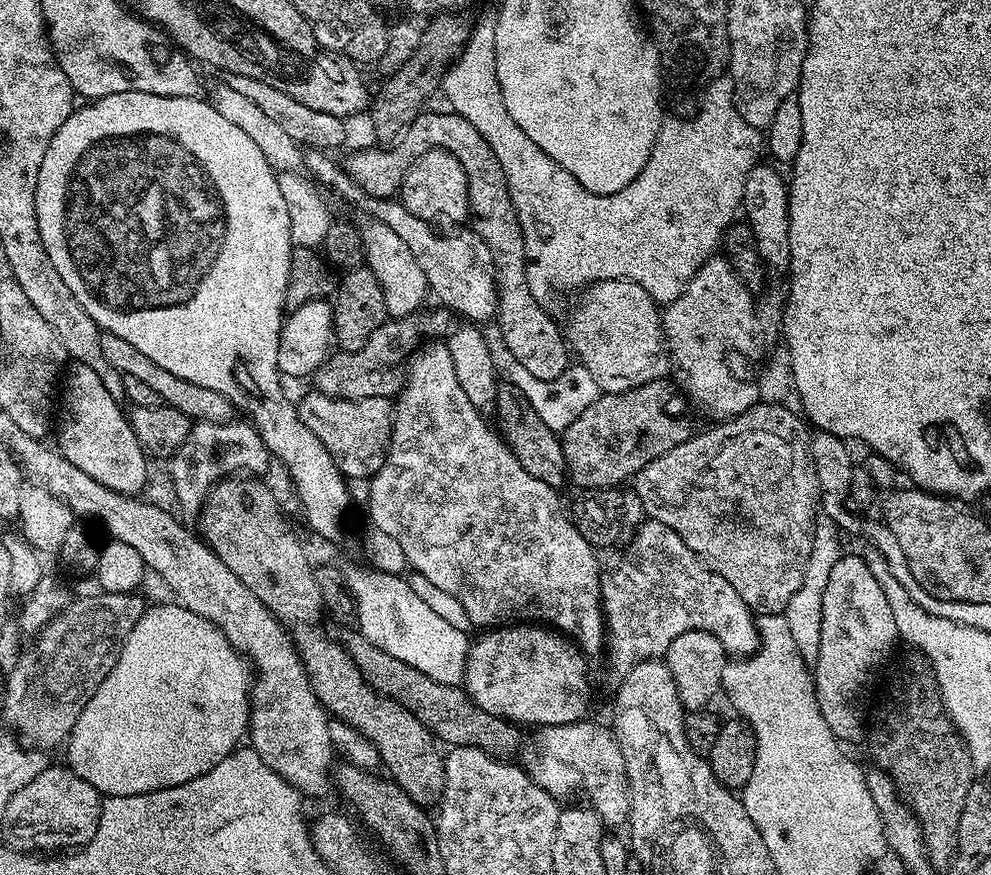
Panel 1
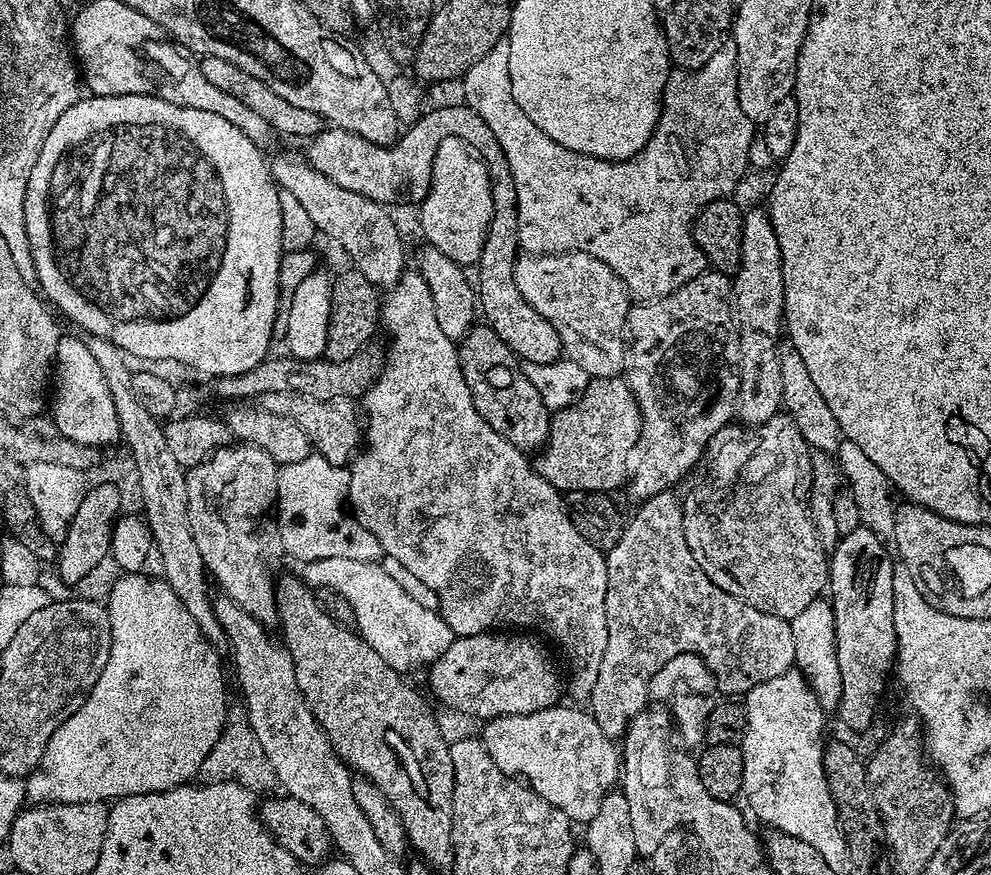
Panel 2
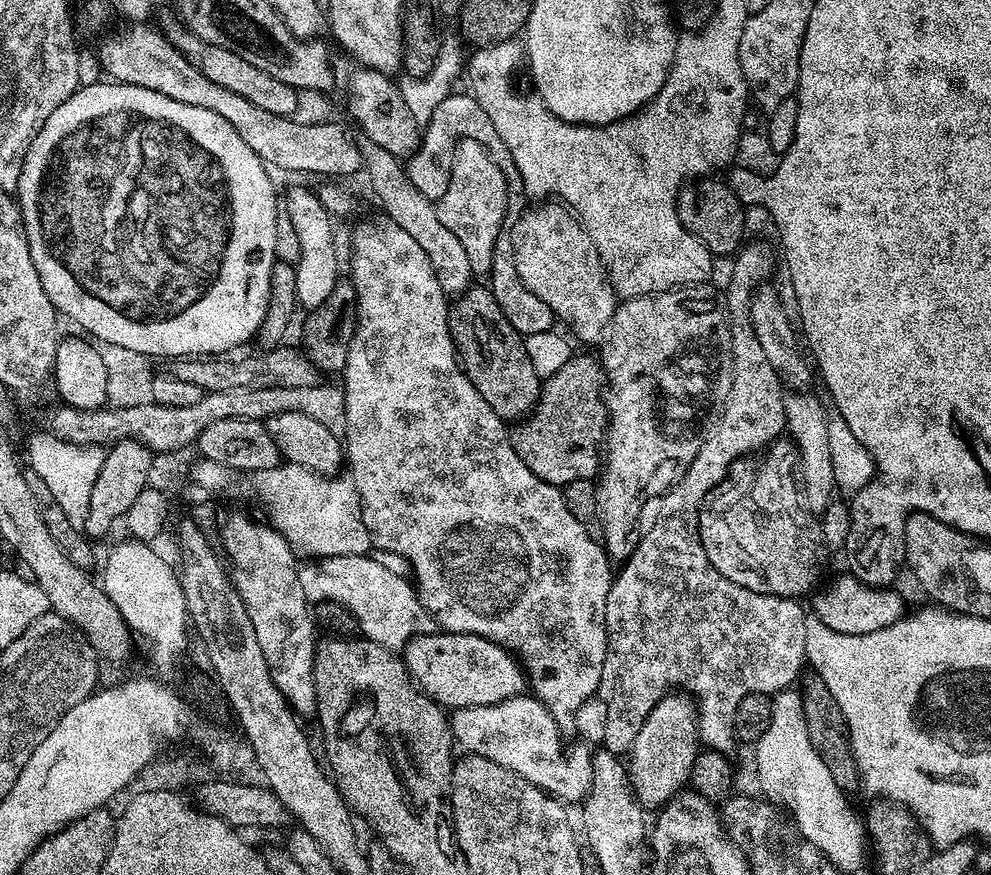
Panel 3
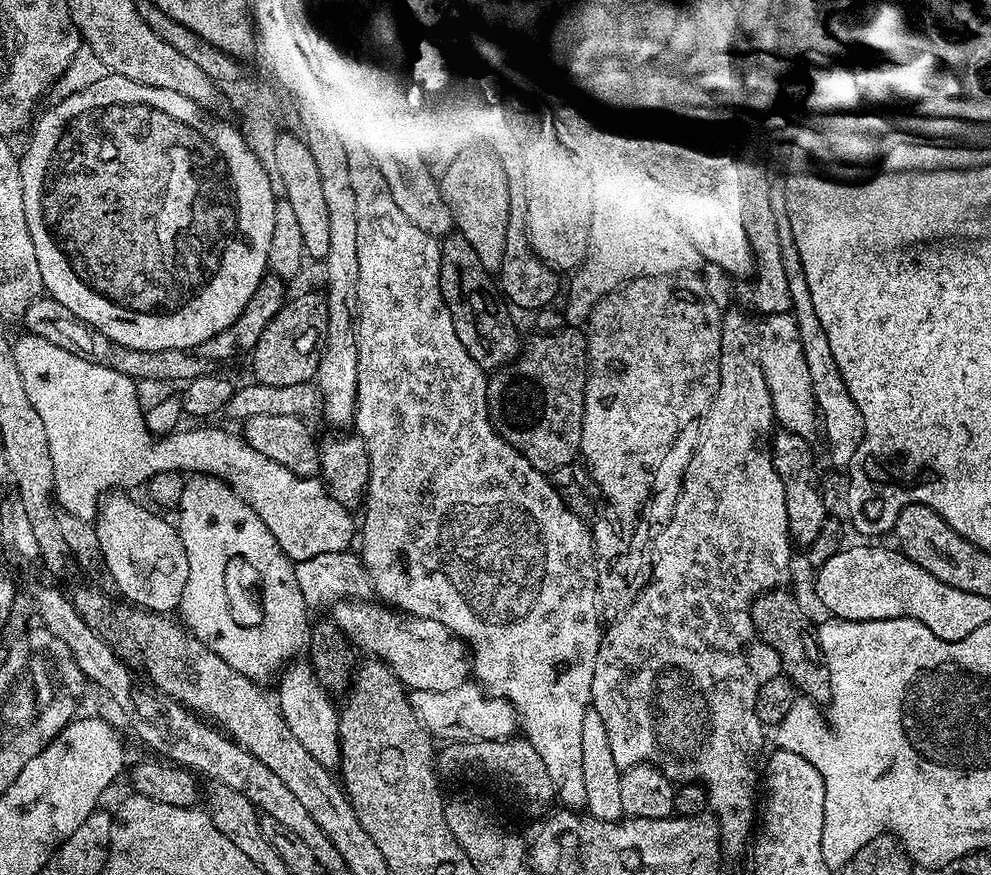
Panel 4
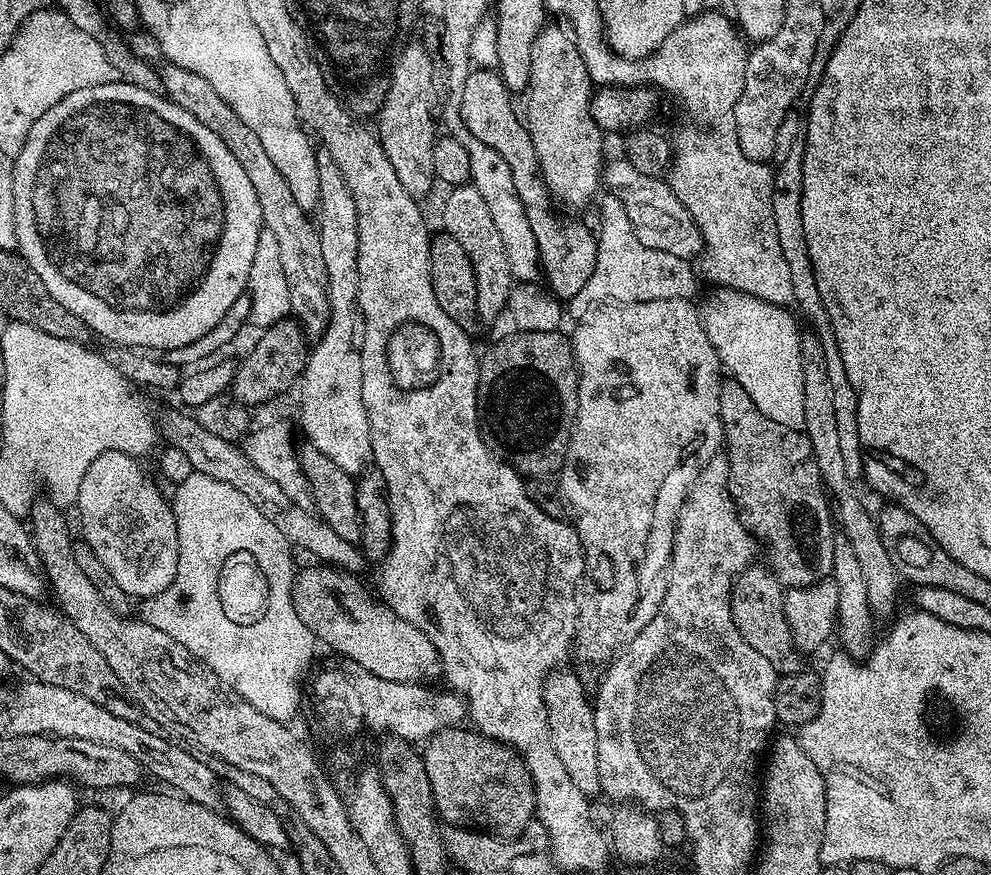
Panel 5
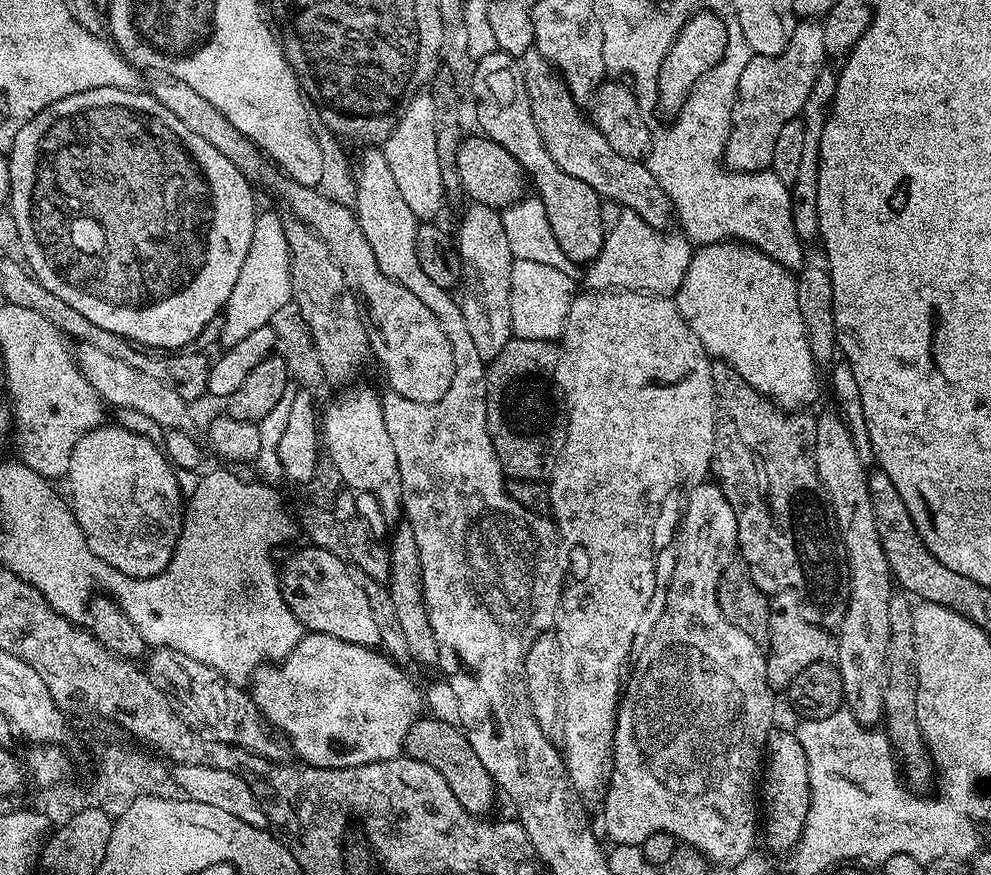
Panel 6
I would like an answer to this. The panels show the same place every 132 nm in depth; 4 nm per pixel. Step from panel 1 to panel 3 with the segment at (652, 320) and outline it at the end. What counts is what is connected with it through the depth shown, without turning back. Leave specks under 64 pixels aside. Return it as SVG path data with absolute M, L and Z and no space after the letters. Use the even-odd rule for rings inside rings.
M544 202L536 206L533 212L532 209L525 211L524 215L511 225L510 231L514 242L514 266L524 288L530 290L532 296L542 298L542 302L550 306L553 317L559 323L561 320L566 324L580 341L599 345L605 339L612 315L616 313L618 295L612 288L605 265L583 224L563 203Z

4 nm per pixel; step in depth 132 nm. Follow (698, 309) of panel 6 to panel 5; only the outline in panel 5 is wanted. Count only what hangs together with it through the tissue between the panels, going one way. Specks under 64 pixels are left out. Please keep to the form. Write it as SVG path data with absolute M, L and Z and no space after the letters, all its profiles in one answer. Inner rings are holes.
M716 288L708 296L704 308L702 304L702 319L704 329L710 338L710 346L718 354L721 365L726 369L731 379L738 381L750 394L754 406L766 414L778 426L790 426L803 429L804 407L802 403L802 354L800 353L801 325L796 325L793 313L786 308L779 308L762 298L754 298L745 292L739 292L733 288Z

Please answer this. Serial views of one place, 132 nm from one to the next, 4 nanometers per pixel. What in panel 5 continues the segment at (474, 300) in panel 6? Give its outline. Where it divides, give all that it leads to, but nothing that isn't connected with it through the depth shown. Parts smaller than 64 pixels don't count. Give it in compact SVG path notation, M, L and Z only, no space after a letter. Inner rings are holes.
M471 183L453 187L444 200L443 231L448 232L466 250L466 255L474 266L474 282L476 283L476 314L481 325L492 324L500 315L505 315L508 299L514 287L514 279L510 263L506 258L505 247L502 246L501 235L490 218L489 207L485 199Z

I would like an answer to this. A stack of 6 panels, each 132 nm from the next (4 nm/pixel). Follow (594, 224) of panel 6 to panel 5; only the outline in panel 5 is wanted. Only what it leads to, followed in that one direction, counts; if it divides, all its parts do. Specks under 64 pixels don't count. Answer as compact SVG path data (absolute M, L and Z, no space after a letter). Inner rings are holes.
M477 67L471 73L466 86L463 87L461 120L471 121L470 127L480 136L482 142L492 146L506 160L514 176L515 189L522 200L522 206L529 216L530 227L537 238L540 250L540 263L542 272L548 275L548 284L551 295L560 302L567 302L586 286L591 271L595 266L597 233L580 220L568 220L564 224L564 236L556 228L548 224L540 224L540 215L544 208L553 207L554 201L544 184L544 176L540 173L540 163L534 154L534 146L530 142L530 134L521 117L512 113L512 100L510 91L504 85L500 73L496 70Z

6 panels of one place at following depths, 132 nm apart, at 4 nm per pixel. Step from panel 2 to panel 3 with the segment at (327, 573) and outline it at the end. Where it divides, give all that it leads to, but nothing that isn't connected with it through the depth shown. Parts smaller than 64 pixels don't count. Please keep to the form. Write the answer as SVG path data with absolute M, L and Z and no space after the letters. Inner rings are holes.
M322 556L301 563L299 569L298 582L302 582L302 594L306 594L309 605L333 600L346 606L355 614L359 631L376 644L400 650L412 637L433 631L432 615L410 590L409 581L378 566L368 556Z

